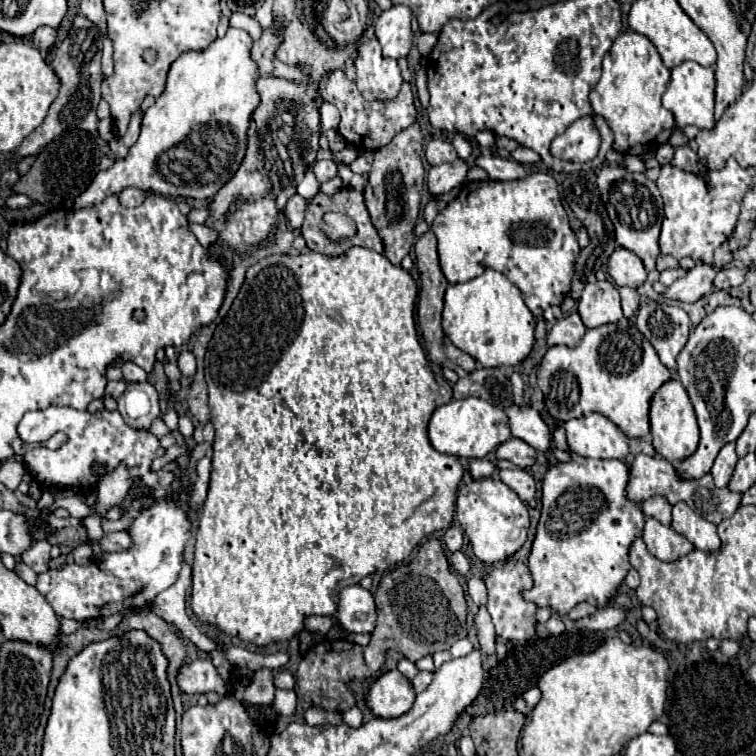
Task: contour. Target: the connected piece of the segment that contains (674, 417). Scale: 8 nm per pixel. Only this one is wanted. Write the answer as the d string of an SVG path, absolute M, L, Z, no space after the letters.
M668 380L652 398L650 404L650 432L652 432L652 444L654 450L664 456L670 462L682 462L688 456L692 456L698 448L700 440L700 430L696 424L696 414L694 406L688 398L688 392L678 380Z

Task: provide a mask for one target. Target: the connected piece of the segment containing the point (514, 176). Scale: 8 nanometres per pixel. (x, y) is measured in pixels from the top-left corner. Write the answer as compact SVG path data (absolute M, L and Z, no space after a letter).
M496 154L476 158L476 166L484 168L488 172L488 176L494 180L522 180L530 174L522 164L518 164L514 160L500 158Z

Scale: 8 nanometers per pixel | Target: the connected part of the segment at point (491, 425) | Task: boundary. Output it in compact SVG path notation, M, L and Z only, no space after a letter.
M470 396L462 400L450 400L448 404L436 408L430 418L428 438L438 452L458 458L484 458L490 450L510 438L510 426L504 410L488 404L482 398Z

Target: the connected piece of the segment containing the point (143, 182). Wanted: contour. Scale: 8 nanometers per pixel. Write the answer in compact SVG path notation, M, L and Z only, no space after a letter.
M230 26L226 34L214 40L206 50L188 50L178 56L170 66L166 90L144 114L138 142L128 150L126 158L118 158L108 170L96 174L92 186L88 186L88 190L78 196L74 208L94 206L104 198L118 194L130 186L138 186L174 198L182 196L206 200L212 198L224 184L228 184L246 156L248 126L252 120L252 112L260 104L260 94L256 90L256 80L260 74L258 64L250 56L252 44L254 40L246 30Z

